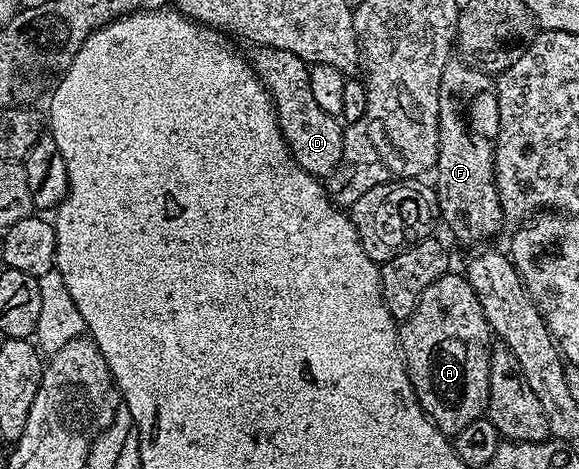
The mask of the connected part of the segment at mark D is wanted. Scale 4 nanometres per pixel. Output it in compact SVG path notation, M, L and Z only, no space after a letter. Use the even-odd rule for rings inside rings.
M257 47L252 56L251 71L272 98L276 110L276 122L280 127L282 138L292 151L292 157L317 178L327 178L340 165L342 146L344 145L344 128L335 116L327 116L318 107L314 93L310 90L309 65L298 54L277 52L275 48Z

